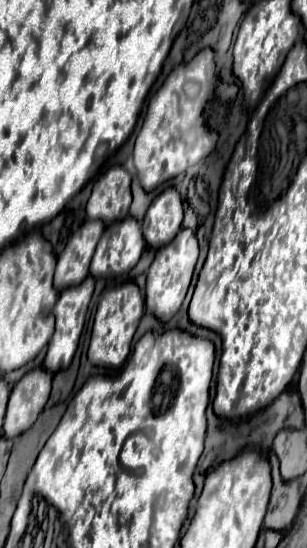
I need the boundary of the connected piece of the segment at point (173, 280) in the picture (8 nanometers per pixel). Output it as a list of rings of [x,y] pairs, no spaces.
[[[183,228],[171,244],[157,250],[157,256],[147,272],[147,288],[145,288],[145,308],[157,320],[169,322],[177,314],[177,310],[181,308],[185,294],[187,294],[187,288],[191,284],[197,256],[199,256],[199,244],[197,244],[195,232],[187,230],[187,228]]]

